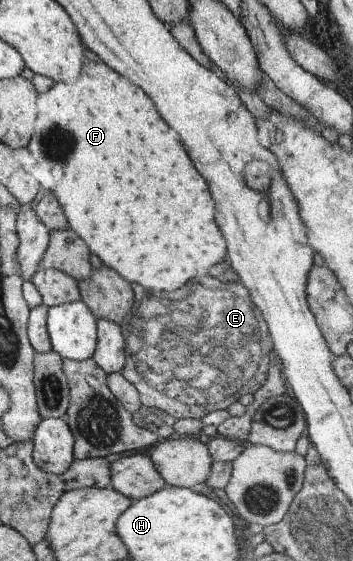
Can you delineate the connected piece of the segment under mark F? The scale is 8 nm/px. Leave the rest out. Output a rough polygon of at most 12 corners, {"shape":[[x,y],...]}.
{"shape":[[102,63],[36,98],[69,228],[177,293],[226,257],[208,185]]}

